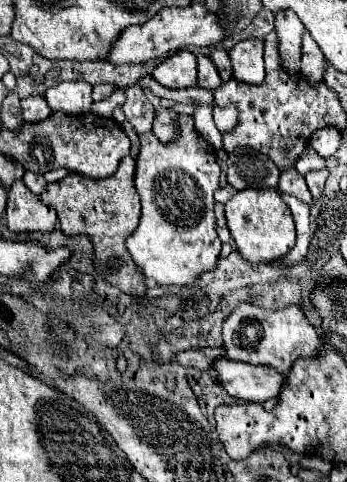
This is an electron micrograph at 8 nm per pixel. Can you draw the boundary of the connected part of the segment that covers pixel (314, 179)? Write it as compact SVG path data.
M319 169L319 171L309 171L305 175L307 179L307 185L309 185L309 191L313 195L313 199L319 199L321 193L323 193L323 187L325 187L325 179L327 179L327 169Z

